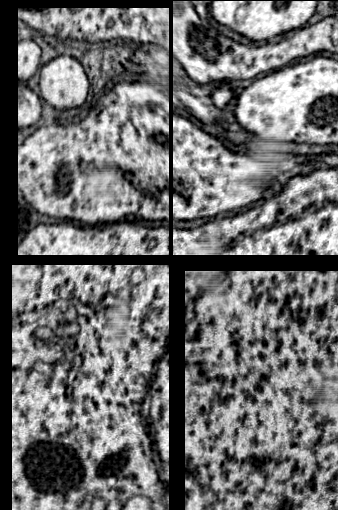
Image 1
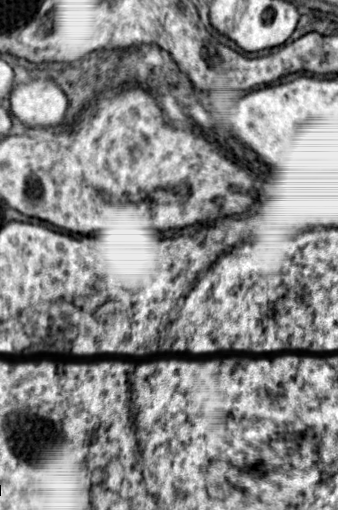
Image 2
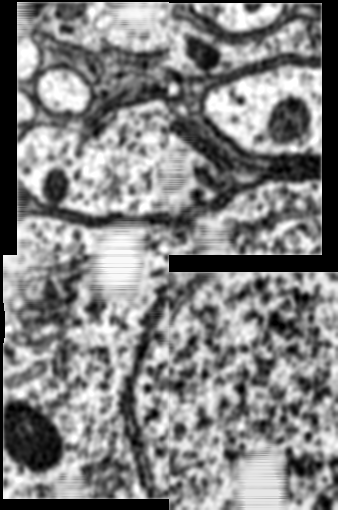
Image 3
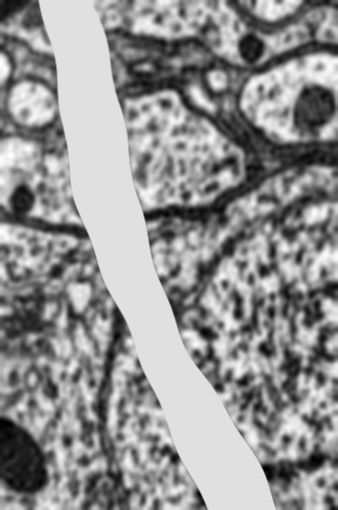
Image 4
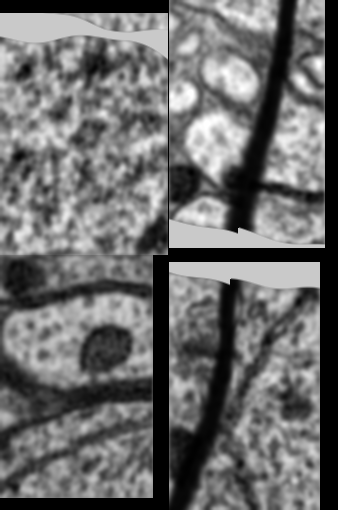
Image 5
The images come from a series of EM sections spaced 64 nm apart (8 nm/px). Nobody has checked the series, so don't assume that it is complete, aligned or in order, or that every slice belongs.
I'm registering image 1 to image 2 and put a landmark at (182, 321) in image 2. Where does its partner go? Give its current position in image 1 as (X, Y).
(192, 322)

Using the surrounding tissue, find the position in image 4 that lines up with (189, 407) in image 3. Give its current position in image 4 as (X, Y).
(220, 382)

